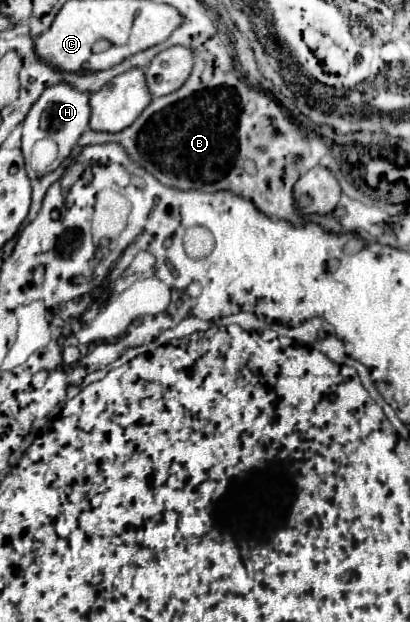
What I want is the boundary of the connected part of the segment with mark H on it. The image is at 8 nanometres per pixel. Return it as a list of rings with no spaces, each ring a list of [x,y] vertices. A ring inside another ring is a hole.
[[[64,83],[48,87],[38,97],[38,101],[32,105],[32,109],[28,111],[28,115],[22,123],[22,153],[28,155],[32,151],[32,145],[38,139],[50,137],[58,143],[56,165],[60,165],[70,155],[72,147],[76,145],[76,141],[80,139],[84,129],[88,127],[88,121],[90,121],[90,103],[88,103],[88,95],[84,91],[78,91],[78,89],[64,85]]]

